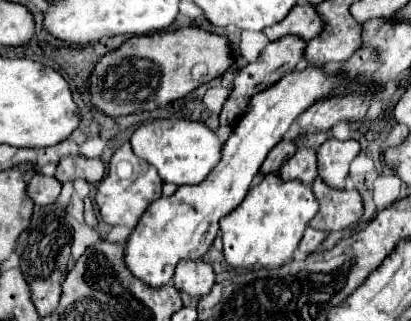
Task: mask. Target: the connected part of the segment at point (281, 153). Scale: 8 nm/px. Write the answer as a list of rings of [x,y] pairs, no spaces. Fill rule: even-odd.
[[[280,140],[280,144],[276,144],[270,154],[266,156],[260,172],[268,174],[268,172],[276,172],[280,170],[280,166],[296,152],[296,142],[294,140]]]

